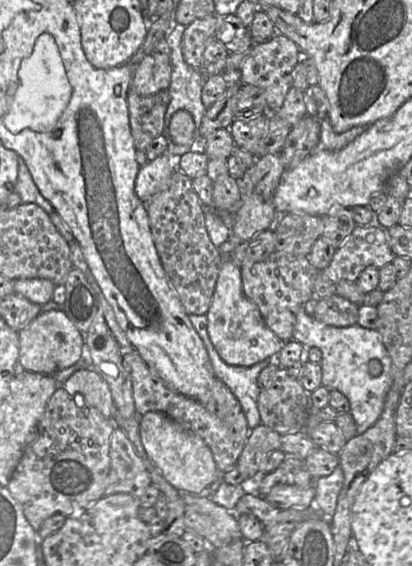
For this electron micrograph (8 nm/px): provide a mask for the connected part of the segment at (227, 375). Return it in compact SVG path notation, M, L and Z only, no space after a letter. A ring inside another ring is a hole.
M192 314L188 317L205 344L215 376L239 401L250 430L257 427L261 424L258 410L261 389L258 386L258 376L268 364L275 362L275 358L268 358L250 367L229 365L221 359L209 338L206 314Z

